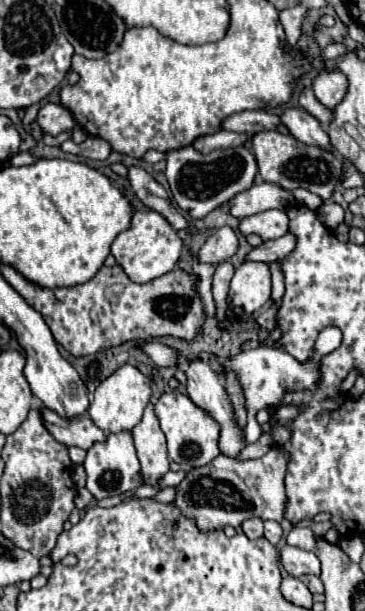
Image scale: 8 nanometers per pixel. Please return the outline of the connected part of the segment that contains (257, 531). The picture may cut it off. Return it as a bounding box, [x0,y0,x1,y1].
[243,519,263,539]

